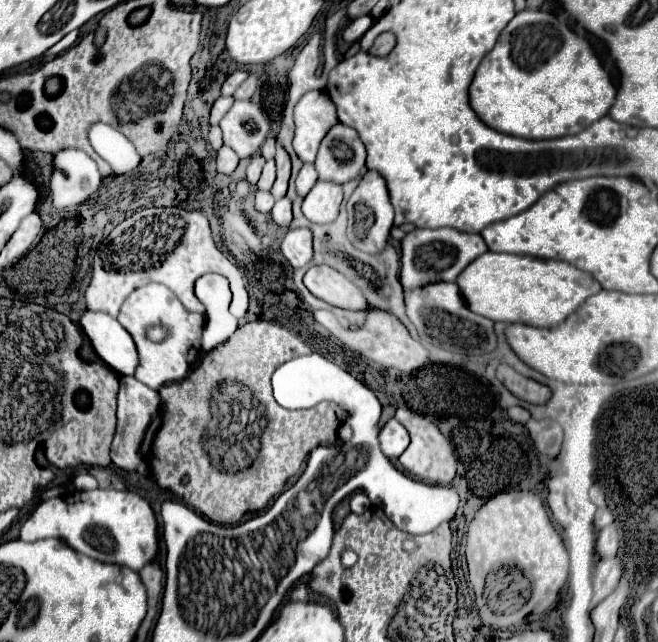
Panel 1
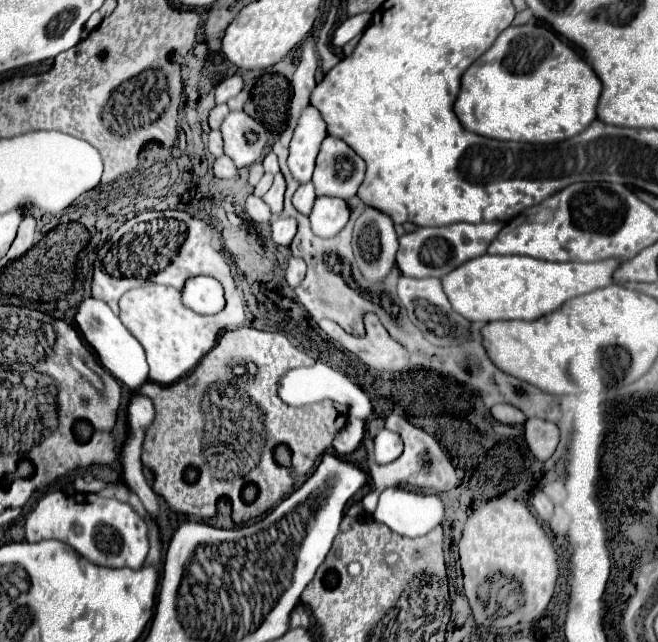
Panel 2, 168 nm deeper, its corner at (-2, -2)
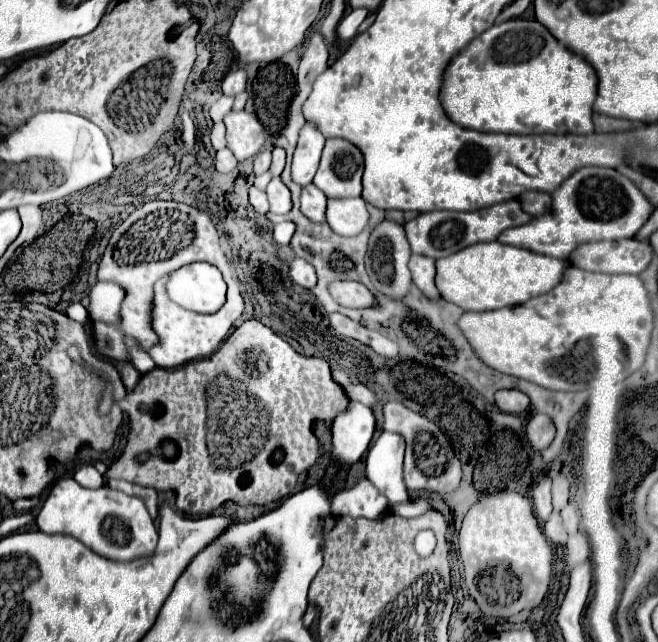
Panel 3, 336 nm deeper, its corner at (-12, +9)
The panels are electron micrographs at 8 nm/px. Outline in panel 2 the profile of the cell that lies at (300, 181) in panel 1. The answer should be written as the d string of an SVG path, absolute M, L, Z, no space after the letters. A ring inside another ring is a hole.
M312 183L300 185L300 187L298 187L298 191L296 191L296 193L294 193L294 197L292 197L294 207L296 207L302 215L306 215L306 217L312 213L314 201L316 201L316 195L314 195L314 185L312 185Z

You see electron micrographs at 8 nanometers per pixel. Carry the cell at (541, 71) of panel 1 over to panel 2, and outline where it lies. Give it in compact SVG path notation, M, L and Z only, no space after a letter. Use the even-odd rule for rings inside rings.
M526 23L506 27L492 47L464 71L454 113L466 131L482 137L520 143L560 143L582 133L596 119L600 87L602 83L590 65L566 41L546 27Z

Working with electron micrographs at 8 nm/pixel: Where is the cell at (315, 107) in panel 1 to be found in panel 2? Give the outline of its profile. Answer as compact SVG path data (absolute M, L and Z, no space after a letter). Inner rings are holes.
M306 107L298 119L294 129L294 137L290 141L288 167L292 177L298 183L308 183L314 171L314 161L320 151L320 143L326 137L326 125L314 107Z

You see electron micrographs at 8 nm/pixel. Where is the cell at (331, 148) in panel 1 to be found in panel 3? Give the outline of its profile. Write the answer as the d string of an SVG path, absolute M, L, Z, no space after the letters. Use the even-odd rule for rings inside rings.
M328 138L314 184L328 198L348 198L362 194L364 154L352 142Z

